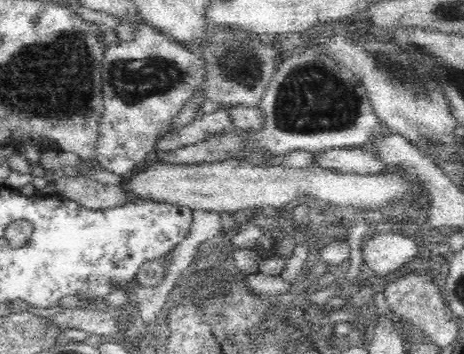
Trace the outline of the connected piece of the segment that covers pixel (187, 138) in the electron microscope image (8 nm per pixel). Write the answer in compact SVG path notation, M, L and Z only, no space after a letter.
M220 106L218 111L205 114L198 113L188 127L184 127L178 135L169 135L165 132L156 141L155 149L171 150L183 145L198 144L204 141L208 134L233 129L232 114L226 106Z

